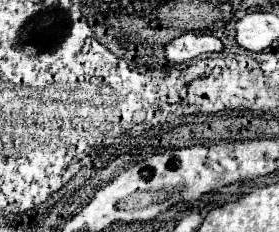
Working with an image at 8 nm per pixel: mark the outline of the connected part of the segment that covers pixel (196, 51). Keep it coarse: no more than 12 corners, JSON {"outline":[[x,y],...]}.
{"outline":[[193,32],[165,46],[175,64],[195,60],[205,52],[221,52],[213,34]]}

